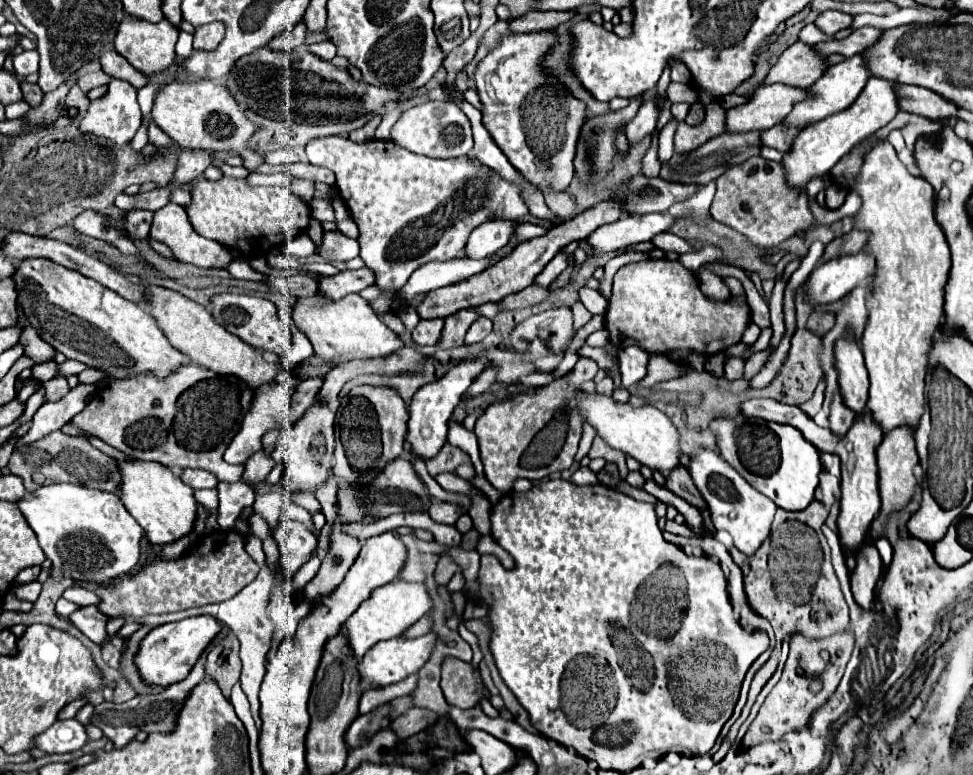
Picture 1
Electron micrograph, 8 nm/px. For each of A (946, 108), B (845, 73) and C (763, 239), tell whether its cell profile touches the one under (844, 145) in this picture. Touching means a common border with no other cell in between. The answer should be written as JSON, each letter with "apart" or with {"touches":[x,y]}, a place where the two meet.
{"A":{"touches":[898,97]},"B":{"touches":[844,109]},"C":{"touches":[787,180]}}

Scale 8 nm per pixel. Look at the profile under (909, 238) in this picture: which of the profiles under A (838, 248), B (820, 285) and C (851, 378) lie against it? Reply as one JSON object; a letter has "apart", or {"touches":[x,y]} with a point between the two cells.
{"A":{"touches":[868,235]},"B":{"touches":[875,263]},"C":{"touches":[867,375]}}

